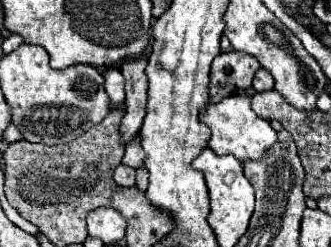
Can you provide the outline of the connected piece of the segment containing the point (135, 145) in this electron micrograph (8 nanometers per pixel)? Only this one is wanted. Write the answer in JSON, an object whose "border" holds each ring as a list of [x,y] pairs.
{"border":[[[135,138],[127,148],[125,148],[125,156],[123,156],[123,164],[131,166],[131,168],[139,168],[143,162],[143,154],[141,154],[141,146],[139,146],[139,138]]]}

